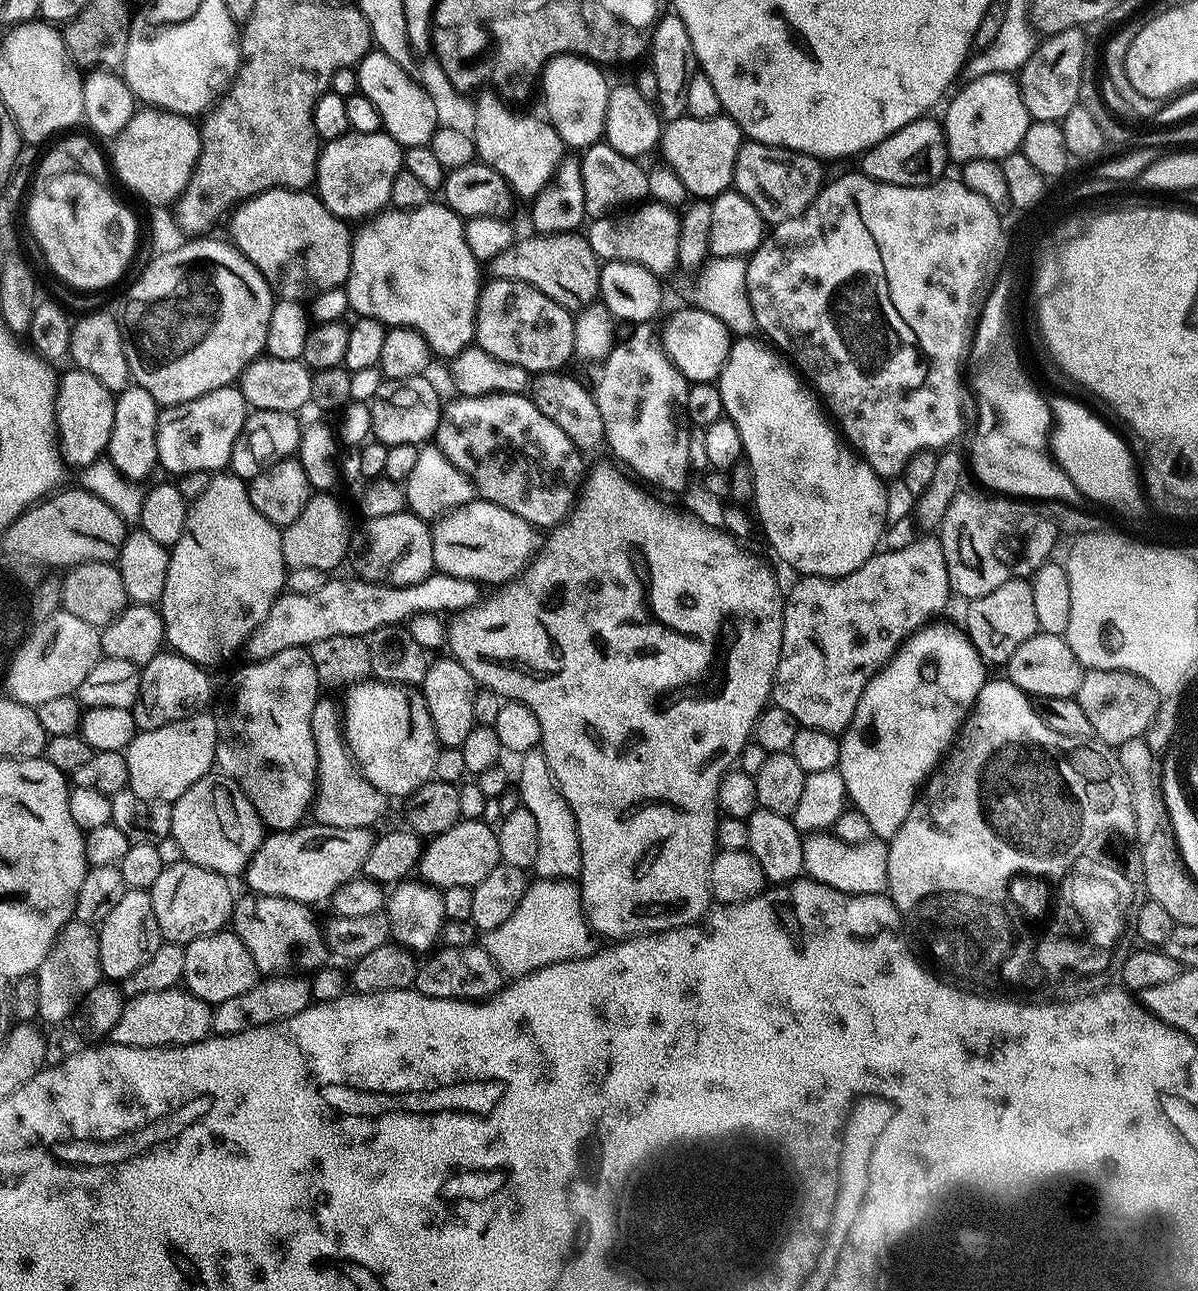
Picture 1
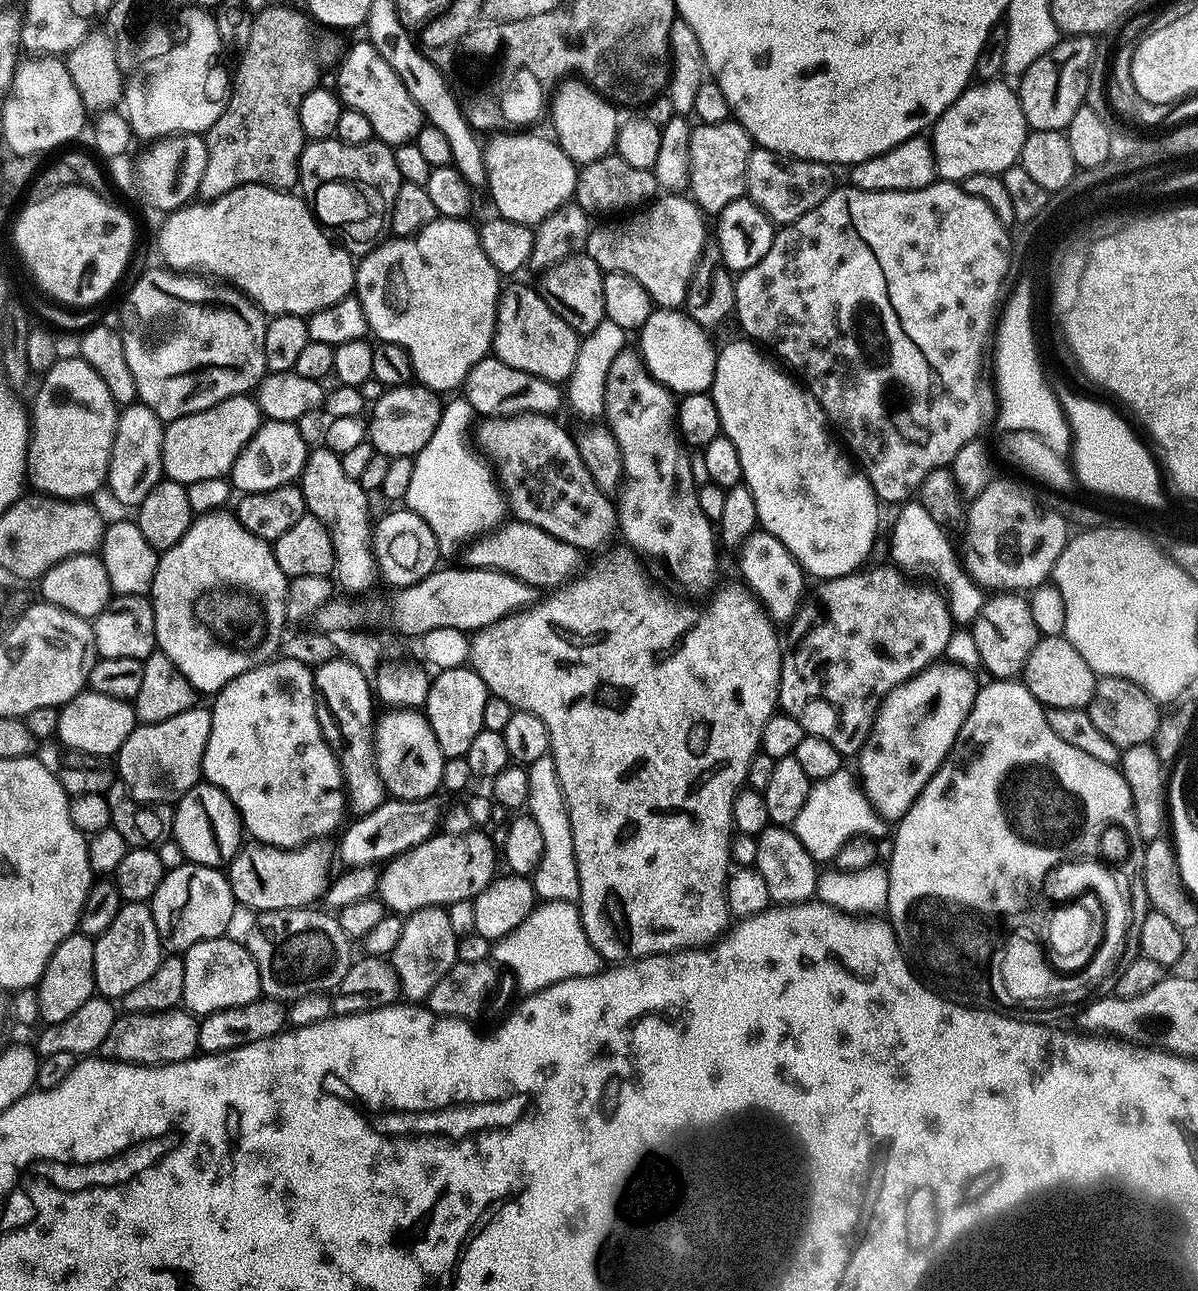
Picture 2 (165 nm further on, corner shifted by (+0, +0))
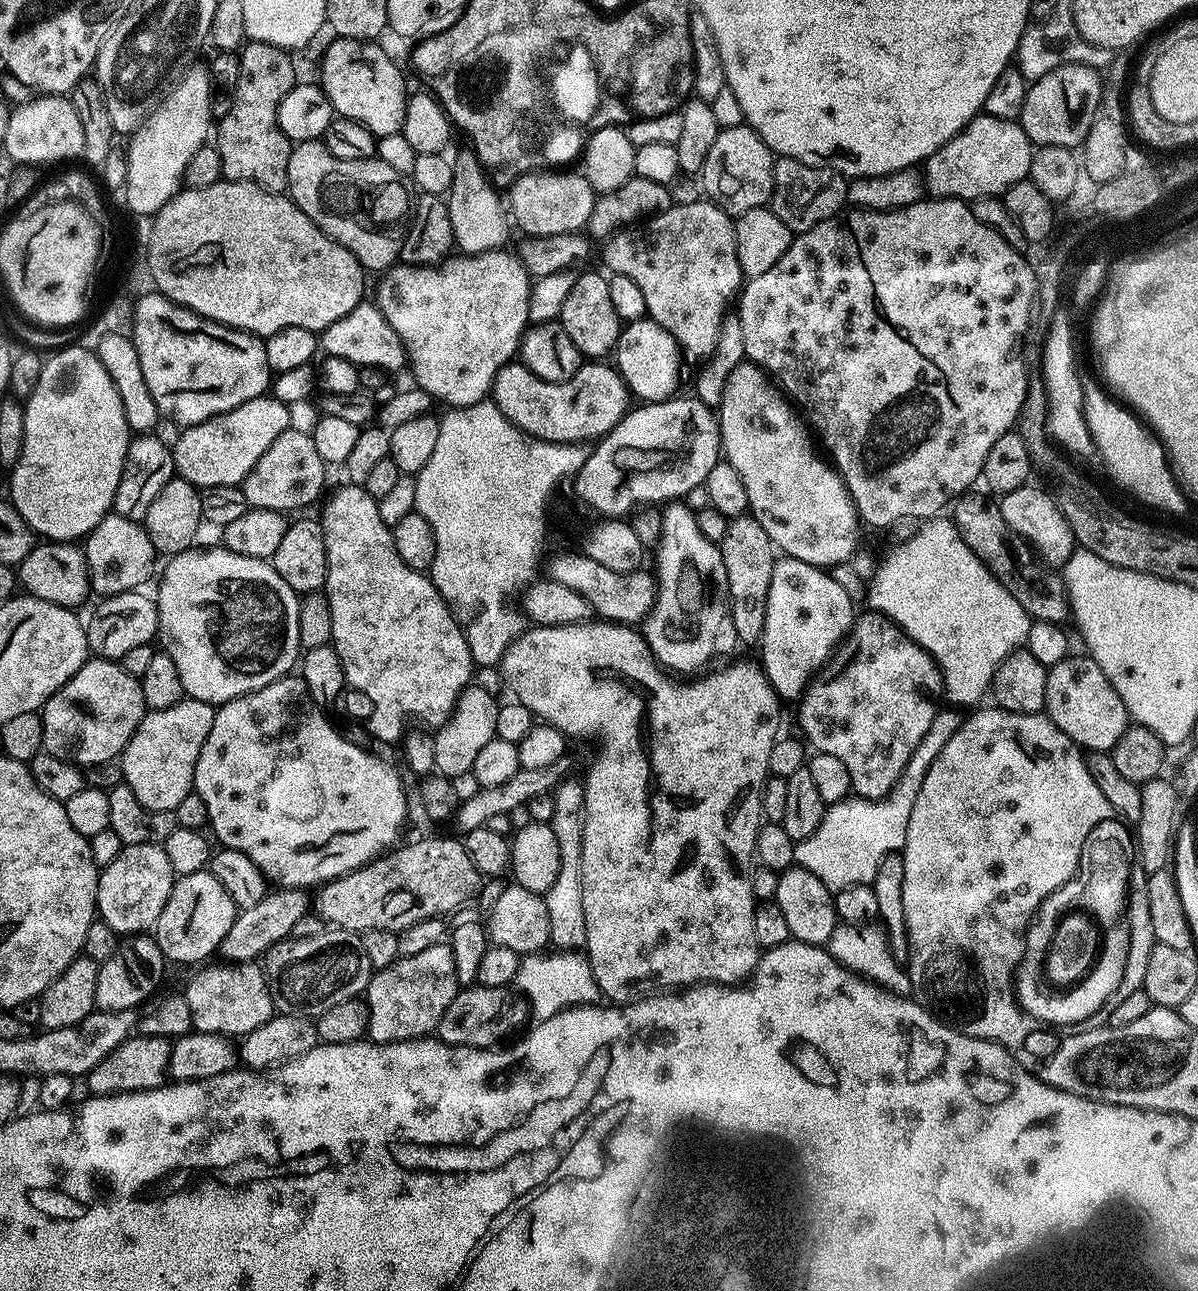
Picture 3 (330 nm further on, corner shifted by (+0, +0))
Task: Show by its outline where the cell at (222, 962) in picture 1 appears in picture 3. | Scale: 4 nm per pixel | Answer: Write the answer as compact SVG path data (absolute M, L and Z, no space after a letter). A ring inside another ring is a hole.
M208 962L197 967L193 971L197 972L188 980L188 989L184 988L182 992L190 1006L193 1029L202 1032L220 1032L223 1024L230 1023L235 1016L248 1016L251 1012L257 1016L257 1021L272 1019L274 1001L272 995L268 993L264 969L259 963L212 963Z

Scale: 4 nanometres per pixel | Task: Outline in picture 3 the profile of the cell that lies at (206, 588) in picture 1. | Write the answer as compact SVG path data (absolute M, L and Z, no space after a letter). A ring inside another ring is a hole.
M193 546L171 557L160 576L160 589L154 592L158 614L158 640L163 651L178 666L185 697L213 706L225 704L242 693L289 675L297 664L292 661L292 647L298 643L298 593L282 580L267 559L248 556L231 546L199 548Z

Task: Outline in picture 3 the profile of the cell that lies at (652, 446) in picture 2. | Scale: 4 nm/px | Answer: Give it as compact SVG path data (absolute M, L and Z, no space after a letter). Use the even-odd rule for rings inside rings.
M668 502L663 505L664 513L660 516L660 545L656 548L656 580L654 576L654 584L655 584L655 595L656 595L656 603L652 605L652 610L650 615L647 617L646 625L648 624L648 632L646 631L647 636L647 642L648 645L651 646L653 653L660 654L660 651L664 651L666 655L668 656L680 656L684 655L686 659L688 660L697 660L698 663L704 664L708 660L708 655L712 652L712 647L715 646L716 640L715 636L719 634L720 631L723 630L724 624L726 628L726 621L729 619L730 616L730 597L729 597L729 591L728 591L728 584L727 584L727 574L726 570L723 566L723 558L722 554L720 553L720 546L719 543L710 541L706 538L706 534L702 534L702 530L698 526L698 522L696 521L696 513L695 511L691 511L689 507L684 502Z

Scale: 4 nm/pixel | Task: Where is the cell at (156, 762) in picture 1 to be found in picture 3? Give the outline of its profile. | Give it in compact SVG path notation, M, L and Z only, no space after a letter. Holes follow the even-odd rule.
M191 698L179 700L166 710L145 711L138 730L134 730L130 742L118 757L120 772L124 775L121 776L123 783L128 784L130 790L134 790L134 798L138 798L142 806L150 810L172 812L193 791L192 779L198 754L202 754L202 742L206 742L206 734L210 734L210 726L214 726L215 713L216 708L213 705Z

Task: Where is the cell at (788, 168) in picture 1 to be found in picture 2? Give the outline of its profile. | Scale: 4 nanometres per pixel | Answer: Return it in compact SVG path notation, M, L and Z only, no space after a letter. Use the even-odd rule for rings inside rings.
M756 146L753 147L748 159L746 196L768 215L773 225L783 226L814 210L818 202L822 202L832 193L834 187L832 172L833 165L823 164L817 160L785 158L769 148Z

